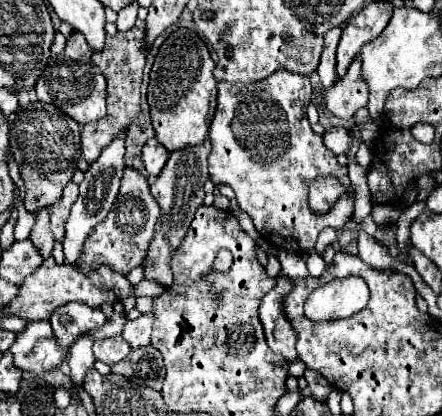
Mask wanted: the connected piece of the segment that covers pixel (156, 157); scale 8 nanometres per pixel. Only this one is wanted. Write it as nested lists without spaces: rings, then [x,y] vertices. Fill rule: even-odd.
[[[150,138],[142,148],[142,160],[144,160],[144,166],[150,176],[160,174],[168,156],[170,156],[170,152],[166,152],[166,148],[162,148],[162,144],[158,144],[156,138]]]

